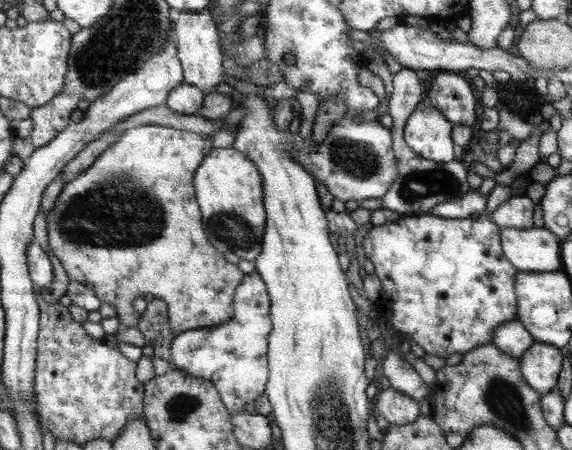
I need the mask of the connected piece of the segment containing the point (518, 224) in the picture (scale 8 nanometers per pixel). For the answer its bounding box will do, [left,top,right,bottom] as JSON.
[490,195,534,230]

